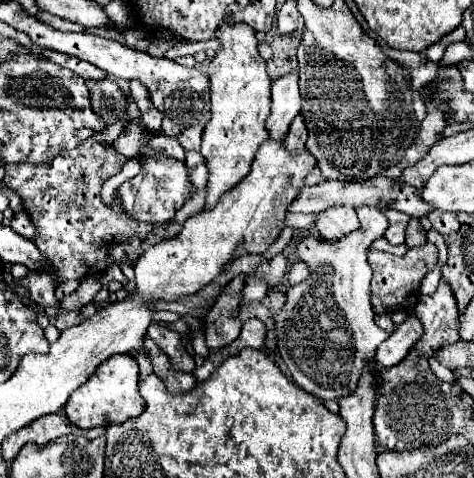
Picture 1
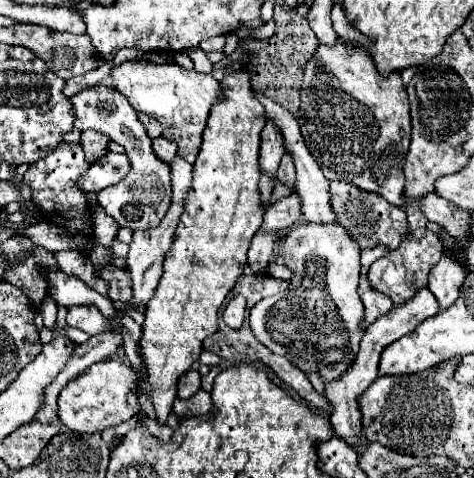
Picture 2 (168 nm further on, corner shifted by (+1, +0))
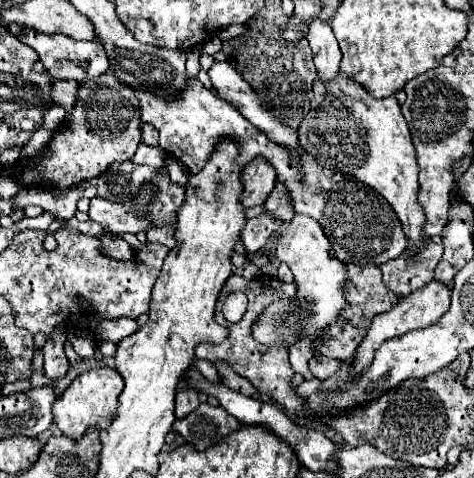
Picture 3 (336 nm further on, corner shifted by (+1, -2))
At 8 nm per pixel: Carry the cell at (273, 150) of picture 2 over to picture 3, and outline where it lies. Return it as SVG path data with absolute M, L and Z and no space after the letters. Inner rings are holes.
M257 155L243 171L243 185L245 191L241 195L241 201L245 207L263 205L269 193L273 191L277 181L277 173L269 165L269 161L261 155Z

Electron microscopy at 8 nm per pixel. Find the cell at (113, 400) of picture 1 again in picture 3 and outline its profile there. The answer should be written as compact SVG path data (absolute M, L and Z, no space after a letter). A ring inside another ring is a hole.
M97 367L97 369L91 369L83 375L79 375L53 403L55 425L61 429L63 435L67 435L71 439L81 439L87 429L109 427L117 415L117 407L119 407L117 397L121 393L121 387L123 387L121 375L109 367Z

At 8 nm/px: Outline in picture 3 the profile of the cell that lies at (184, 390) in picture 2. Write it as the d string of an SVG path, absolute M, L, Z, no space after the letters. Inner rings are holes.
M179 389L177 399L175 399L175 417L185 417L191 411L195 411L199 405L197 391L193 389Z

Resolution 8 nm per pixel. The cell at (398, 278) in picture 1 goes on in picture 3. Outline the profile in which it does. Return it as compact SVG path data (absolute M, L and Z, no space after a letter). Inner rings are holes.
M427 241L421 251L403 251L397 259L383 263L379 269L383 273L385 285L399 297L405 297L433 279L433 271L443 255L443 247Z

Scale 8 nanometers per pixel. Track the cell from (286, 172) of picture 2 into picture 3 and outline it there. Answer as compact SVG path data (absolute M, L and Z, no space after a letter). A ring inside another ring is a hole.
M281 181L275 183L275 189L271 191L269 199L265 201L265 209L269 213L273 213L277 219L283 219L283 221L291 221L293 219L295 209L293 209L293 203L291 203L289 191L287 191L287 187Z

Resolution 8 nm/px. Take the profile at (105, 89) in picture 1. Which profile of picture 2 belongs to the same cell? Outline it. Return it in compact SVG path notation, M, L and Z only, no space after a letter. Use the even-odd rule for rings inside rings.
M103 85L87 87L73 95L71 101L75 113L75 129L95 129L109 135L113 141L125 147L127 157L131 159L129 177L109 189L103 189L97 195L101 209L111 215L119 227L129 227L131 231L157 227L171 205L171 171L167 163L155 157L151 149L151 139L147 137L145 127L137 119L137 111L129 105L129 101L125 101L125 97L121 97L121 93L117 93L117 89L109 89Z

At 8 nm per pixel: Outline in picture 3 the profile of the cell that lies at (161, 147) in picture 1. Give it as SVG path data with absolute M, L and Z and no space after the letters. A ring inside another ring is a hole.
M141 141L137 153L133 155L131 161L133 161L133 163L139 163L139 165L149 165L149 167L163 167L163 163L165 163L165 151L159 149L159 147L145 145L145 143Z

